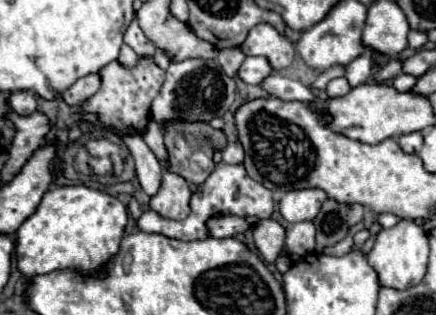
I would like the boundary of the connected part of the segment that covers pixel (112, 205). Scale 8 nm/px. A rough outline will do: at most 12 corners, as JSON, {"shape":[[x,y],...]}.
{"shape":[[103,190],[45,192],[17,230],[23,278],[117,254],[127,208]]}

